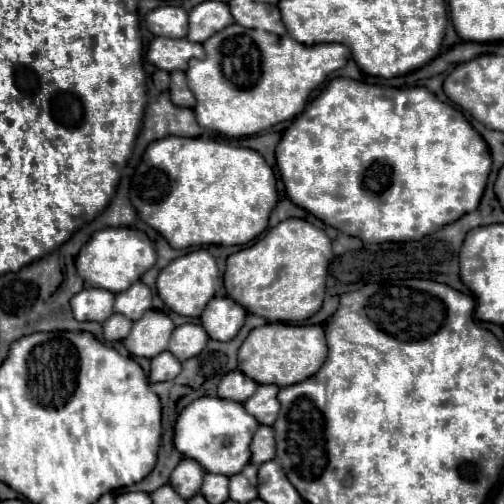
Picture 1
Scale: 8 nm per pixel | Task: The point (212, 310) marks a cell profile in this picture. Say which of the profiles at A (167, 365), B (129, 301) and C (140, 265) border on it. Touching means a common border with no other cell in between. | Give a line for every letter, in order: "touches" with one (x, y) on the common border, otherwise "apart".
A: apart
B: apart
C: apart

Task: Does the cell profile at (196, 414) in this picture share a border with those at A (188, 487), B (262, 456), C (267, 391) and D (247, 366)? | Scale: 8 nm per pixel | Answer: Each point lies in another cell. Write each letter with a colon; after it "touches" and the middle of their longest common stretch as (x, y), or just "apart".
A: touches (195, 462)
B: touches (251, 443)
C: touches (250, 414)
D: apart

